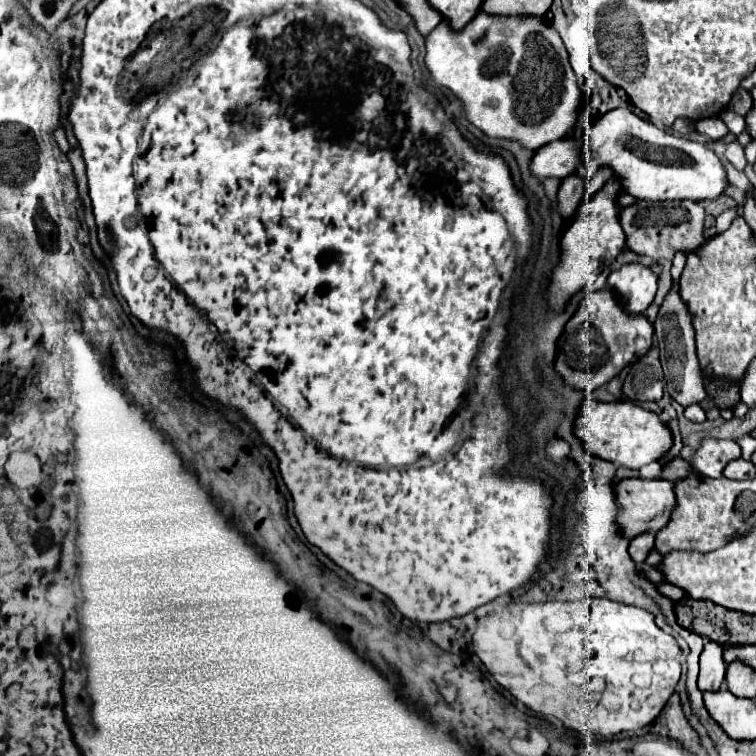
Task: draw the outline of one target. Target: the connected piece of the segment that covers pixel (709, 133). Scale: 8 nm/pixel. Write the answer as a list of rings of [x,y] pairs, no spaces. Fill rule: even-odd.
[[[703,118],[697,122],[697,132],[705,134],[711,140],[721,140],[729,130],[721,118]]]

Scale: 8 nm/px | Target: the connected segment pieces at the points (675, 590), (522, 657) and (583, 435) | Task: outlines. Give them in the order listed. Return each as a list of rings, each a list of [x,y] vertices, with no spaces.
[[[669,583],[656,584],[658,591],[664,596],[672,599],[674,602],[679,602],[683,598],[685,592],[677,586],[673,586]]]
[[[585,598],[585,600],[579,600],[579,602],[509,604],[501,612],[487,614],[487,616],[483,616],[479,620],[477,632],[473,636],[473,648],[475,648],[475,654],[481,658],[481,662],[485,664],[485,668],[489,670],[489,674],[503,688],[507,688],[519,702],[523,702],[533,712],[539,712],[539,714],[545,714],[545,716],[555,716],[555,718],[559,718],[563,722],[565,728],[575,730],[575,732],[583,732],[583,734],[613,736],[613,734],[619,734],[619,732],[629,732],[629,730],[649,726],[659,716],[659,712],[663,710],[669,696],[675,692],[675,686],[677,686],[679,676],[681,676],[681,648],[677,646],[677,642],[675,642],[675,638],[671,634],[665,634],[655,624],[653,614],[649,614],[647,610],[635,608],[635,606],[627,606],[627,604],[607,600],[607,598]]]
[[[585,402],[573,422],[573,434],[581,440],[589,458],[601,458],[617,466],[639,470],[641,466],[659,460],[671,448],[671,432],[657,414],[629,402]]]

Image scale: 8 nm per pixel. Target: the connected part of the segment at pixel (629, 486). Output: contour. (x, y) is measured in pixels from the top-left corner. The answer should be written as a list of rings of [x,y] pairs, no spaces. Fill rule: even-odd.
[[[661,478],[621,480],[613,484],[613,492],[615,492],[615,506],[617,506],[617,530],[623,538],[635,538],[637,534],[643,532],[659,532],[659,528],[663,528],[661,524],[667,524],[671,516],[671,508],[675,506],[673,482]]]

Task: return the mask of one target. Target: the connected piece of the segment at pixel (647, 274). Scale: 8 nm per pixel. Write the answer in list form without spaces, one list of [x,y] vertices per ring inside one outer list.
[[[625,264],[613,270],[607,284],[621,298],[623,310],[631,316],[645,314],[657,292],[657,276],[651,268],[641,264]]]

